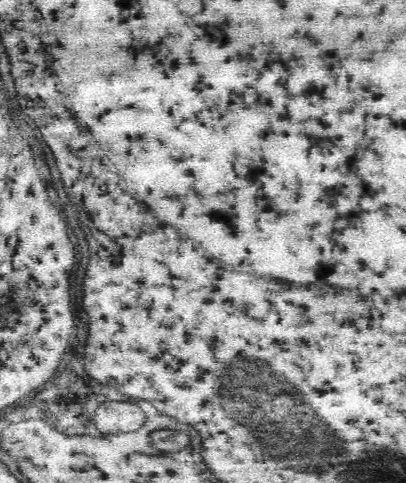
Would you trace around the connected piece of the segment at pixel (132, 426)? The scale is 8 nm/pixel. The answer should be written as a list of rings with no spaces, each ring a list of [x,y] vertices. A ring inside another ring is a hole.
[[[104,402],[96,412],[96,426],[102,434],[122,434],[140,430],[147,416],[141,406],[130,402]]]

